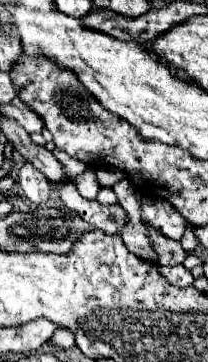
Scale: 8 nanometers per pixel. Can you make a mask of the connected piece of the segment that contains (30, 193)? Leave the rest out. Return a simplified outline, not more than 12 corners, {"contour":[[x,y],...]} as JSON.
{"contour":[[23,162],[17,182],[35,204],[51,196],[49,180]]}

